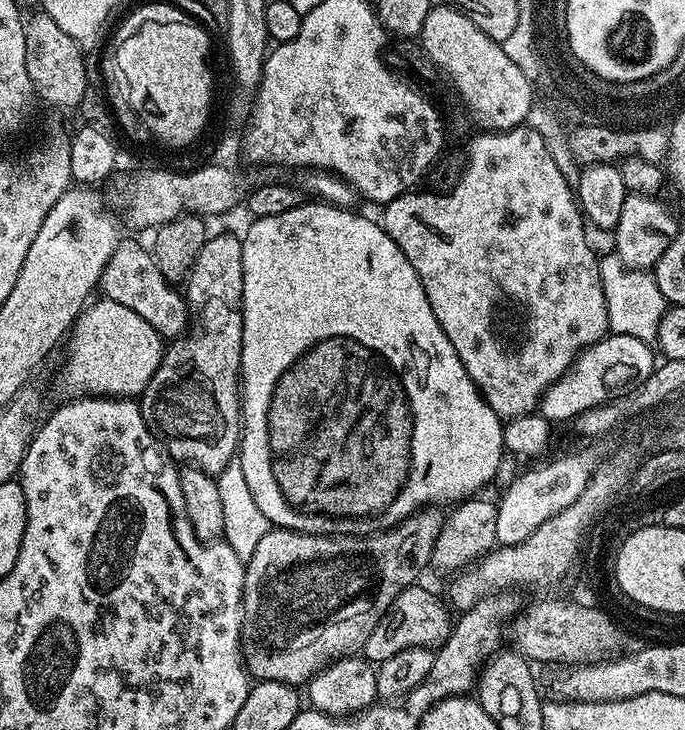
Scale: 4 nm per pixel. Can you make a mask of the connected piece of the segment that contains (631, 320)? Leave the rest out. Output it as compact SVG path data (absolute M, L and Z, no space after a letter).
M608 252L608 255L599 259L599 276L603 297L606 298L609 331L613 335L626 334L640 338L647 344L655 345L658 324L668 307L667 300L658 289L655 275L646 270L628 269L614 252Z

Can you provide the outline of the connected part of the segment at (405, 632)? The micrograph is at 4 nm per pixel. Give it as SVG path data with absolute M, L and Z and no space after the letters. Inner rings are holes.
M413 586L402 590L398 598L388 608L388 612L374 626L374 634L366 638L362 655L369 664L378 666L386 662L386 658L394 658L402 650L411 648L431 648L433 650L445 644L452 633L454 623L453 613L443 599L440 600L432 592L427 592L421 586ZM449 612L449 613L448 613ZM452 615L452 616L451 616Z

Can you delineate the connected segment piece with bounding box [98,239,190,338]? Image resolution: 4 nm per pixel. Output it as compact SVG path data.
M125 239L116 247L110 262L106 262L102 270L98 288L107 299L122 302L122 306L127 306L129 310L134 310L134 314L146 318L146 322L150 322L150 326L154 326L160 336L179 338L189 331L190 305L187 299L181 293L179 296L162 270L158 270L155 255L132 240Z

